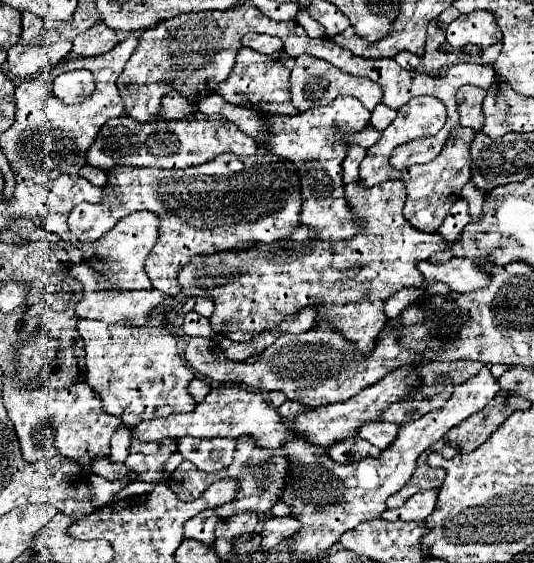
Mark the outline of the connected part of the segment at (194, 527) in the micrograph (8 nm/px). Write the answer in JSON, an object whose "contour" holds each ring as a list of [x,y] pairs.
{"contour":[[[205,510],[205,512],[201,512],[195,518],[189,518],[185,522],[185,526],[183,526],[185,536],[199,540],[203,544],[213,544],[213,538],[215,538],[213,532],[217,528],[217,522],[219,522],[219,518],[217,518],[215,510]]]}

